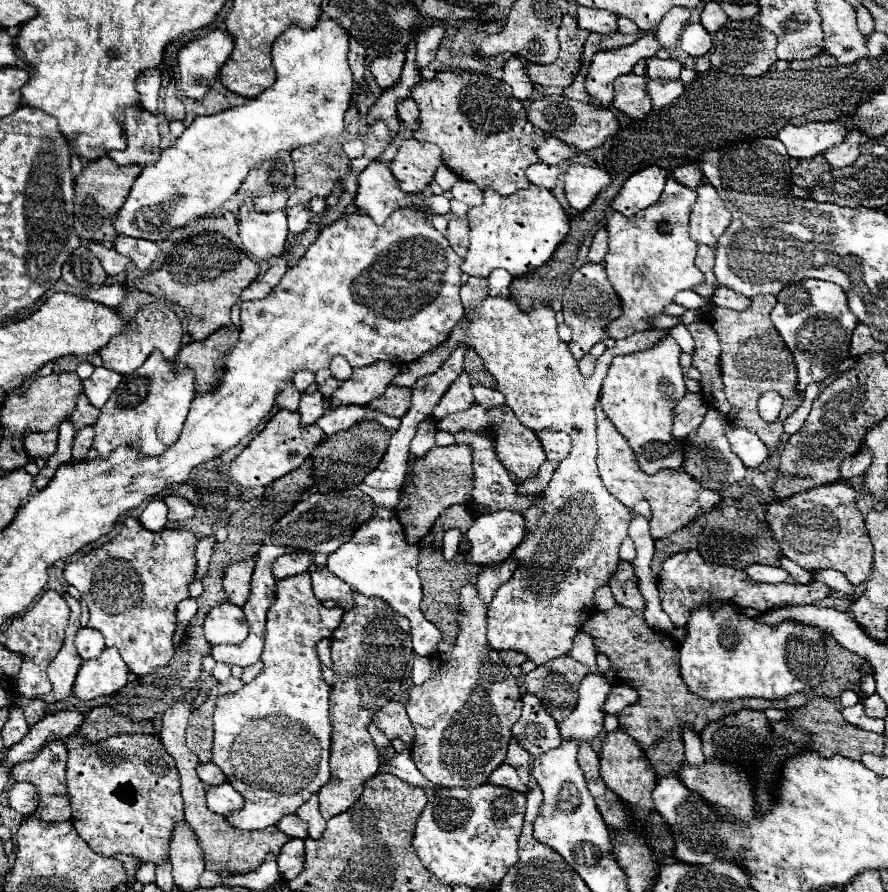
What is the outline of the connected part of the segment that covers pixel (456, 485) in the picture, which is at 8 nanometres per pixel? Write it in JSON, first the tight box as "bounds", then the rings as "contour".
{"bounds":[396,445,472,543],"contour":[[[450,445],[450,447],[434,447],[425,458],[416,461],[416,479],[412,485],[404,487],[400,493],[400,503],[396,505],[396,517],[404,525],[406,541],[418,543],[432,527],[432,523],[440,517],[444,509],[450,505],[470,507],[470,491],[472,491],[472,450],[468,445]]]}

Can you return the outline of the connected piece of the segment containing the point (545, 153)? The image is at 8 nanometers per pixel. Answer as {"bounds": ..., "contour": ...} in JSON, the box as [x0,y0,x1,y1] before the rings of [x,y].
{"bounds":[538,137,578,165],"contour":[[[548,137],[540,147],[538,147],[538,157],[542,163],[548,165],[560,165],[566,161],[572,161],[578,157],[578,151],[572,149],[572,145],[564,145],[564,141],[556,141],[556,137]]]}

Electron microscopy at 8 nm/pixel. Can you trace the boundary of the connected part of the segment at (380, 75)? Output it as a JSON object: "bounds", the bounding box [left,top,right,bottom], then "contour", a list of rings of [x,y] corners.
{"bounds":[370,53,404,91],"contour":[[[396,53],[390,57],[378,57],[370,63],[370,71],[382,91],[394,87],[400,81],[402,67],[404,67],[404,53]]]}

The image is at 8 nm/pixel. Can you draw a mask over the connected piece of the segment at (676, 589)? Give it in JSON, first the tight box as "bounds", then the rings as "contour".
{"bounds":[658,551,828,627],"contour":[[[680,551],[668,557],[662,563],[662,571],[658,575],[658,589],[660,589],[662,609],[670,615],[676,627],[684,627],[690,619],[690,613],[706,603],[708,605],[732,603],[738,609],[756,609],[760,613],[766,613],[784,605],[816,605],[828,595],[828,587],[818,581],[812,581],[808,585],[756,583],[740,569],[706,563],[696,551]]]}

